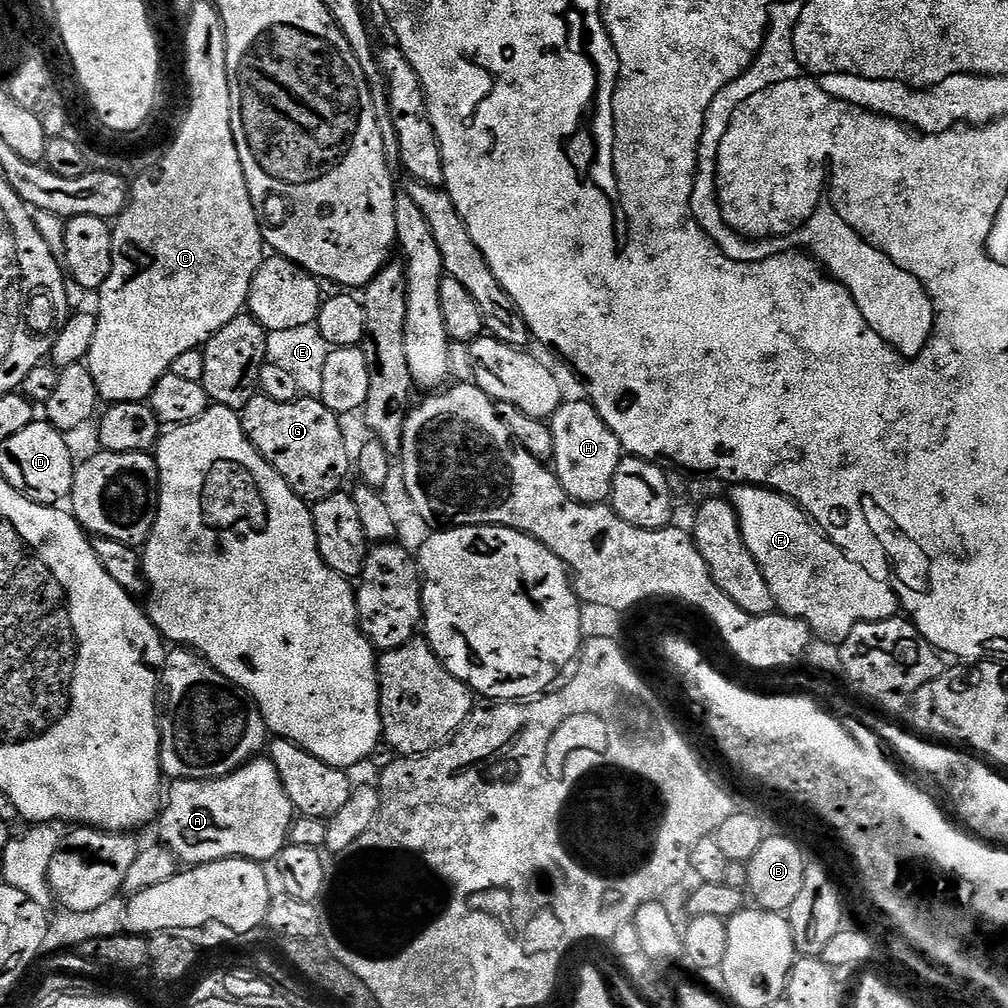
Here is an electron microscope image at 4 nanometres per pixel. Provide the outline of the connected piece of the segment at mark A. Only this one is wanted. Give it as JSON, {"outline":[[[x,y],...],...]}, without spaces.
{"outline":[[[253,758],[237,772],[217,780],[172,780],[167,785],[166,803],[158,817],[159,839],[165,848],[188,866],[237,858],[272,862],[290,843],[293,819],[294,809],[274,762],[271,758]]]}

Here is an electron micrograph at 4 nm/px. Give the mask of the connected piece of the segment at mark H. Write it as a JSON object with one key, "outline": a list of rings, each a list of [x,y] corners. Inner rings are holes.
{"outline":[[[565,399],[550,418],[554,454],[550,464],[558,482],[570,498],[583,504],[604,504],[611,497],[614,474],[622,459],[622,445],[614,430],[598,414],[598,410],[587,399]]]}

